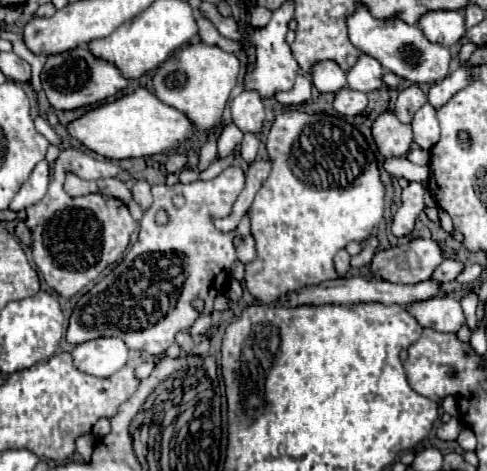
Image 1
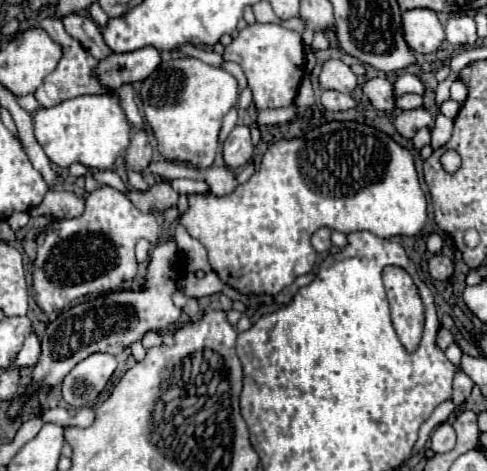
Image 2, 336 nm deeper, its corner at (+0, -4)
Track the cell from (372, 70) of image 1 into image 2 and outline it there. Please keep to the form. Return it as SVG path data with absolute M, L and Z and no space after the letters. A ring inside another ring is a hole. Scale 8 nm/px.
M328 60L320 72L320 86L352 94L352 90L358 86L358 76L342 60Z

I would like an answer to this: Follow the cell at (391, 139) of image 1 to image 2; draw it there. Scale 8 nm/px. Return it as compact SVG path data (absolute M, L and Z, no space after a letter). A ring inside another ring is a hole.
M416 108L416 110L410 110L410 112L400 112L394 120L394 126L396 126L396 132L404 138L412 138L420 128L428 128L434 124L434 118L432 114L426 110L426 108Z

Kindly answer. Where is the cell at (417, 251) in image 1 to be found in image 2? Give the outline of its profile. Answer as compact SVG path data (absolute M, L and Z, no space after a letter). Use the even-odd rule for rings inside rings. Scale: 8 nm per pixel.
M434 254L430 260L428 260L428 274L434 278L434 280L442 280L446 282L454 272L454 264L448 256L444 254Z

